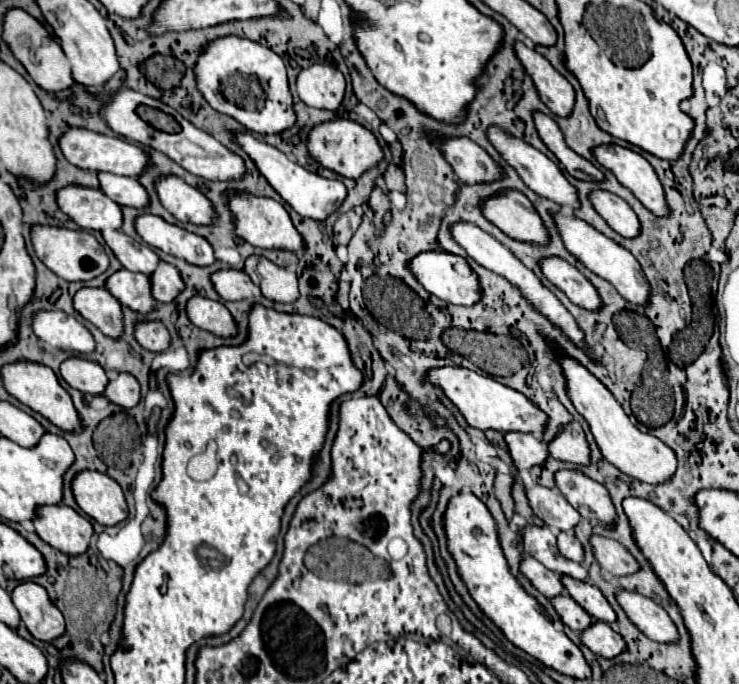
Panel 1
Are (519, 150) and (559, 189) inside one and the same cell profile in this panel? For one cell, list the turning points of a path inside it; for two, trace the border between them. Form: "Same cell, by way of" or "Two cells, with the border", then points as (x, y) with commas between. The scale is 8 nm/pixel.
Same cell, by way of (537, 174)

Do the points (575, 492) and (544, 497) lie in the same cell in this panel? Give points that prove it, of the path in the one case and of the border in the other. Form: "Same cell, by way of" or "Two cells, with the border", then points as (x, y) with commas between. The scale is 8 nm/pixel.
Two cells, with the border (556, 487), (566, 497), (566, 500), (578, 510), (582, 520)

